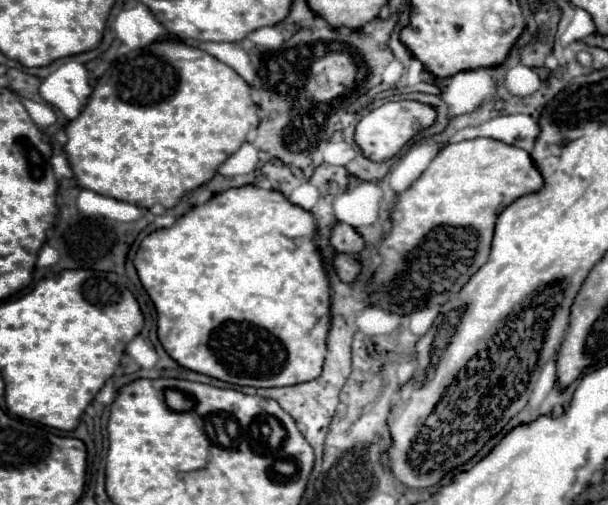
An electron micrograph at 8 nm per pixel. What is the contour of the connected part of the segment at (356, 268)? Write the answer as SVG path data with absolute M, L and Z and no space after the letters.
M336 253L332 265L334 265L336 275L344 283L352 283L358 277L358 273L360 273L360 263L352 255L348 255L348 253Z

